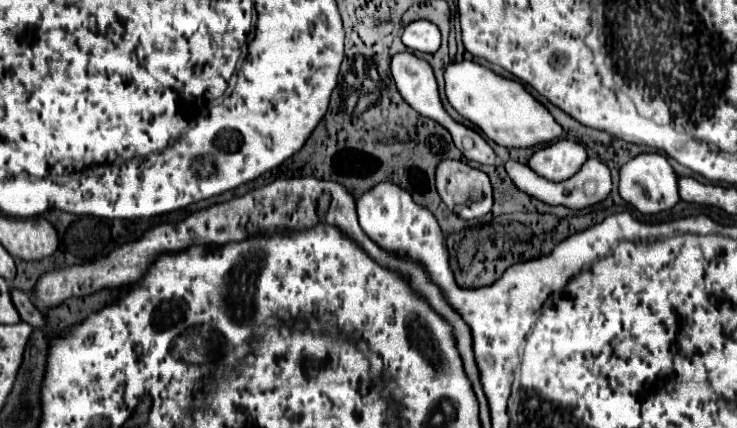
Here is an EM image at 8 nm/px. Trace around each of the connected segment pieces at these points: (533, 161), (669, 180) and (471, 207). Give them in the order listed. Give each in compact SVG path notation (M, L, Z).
M560 138L548 144L546 148L536 150L528 160L528 166L542 178L562 182L576 174L576 170L582 166L586 158L588 154L582 144L568 138Z
M638 154L632 160L628 160L624 166L620 166L620 180L618 180L618 192L620 196L632 204L642 214L656 214L662 210L670 210L680 198L678 198L678 176L668 164L668 160L658 154Z
M442 160L436 168L436 188L444 204L464 220L484 216L492 210L492 186L488 176L482 170L470 168L466 162L460 160Z

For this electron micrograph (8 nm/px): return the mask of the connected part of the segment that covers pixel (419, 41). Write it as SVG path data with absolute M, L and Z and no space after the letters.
M416 20L404 28L402 42L412 52L436 52L440 48L440 30L428 20Z

